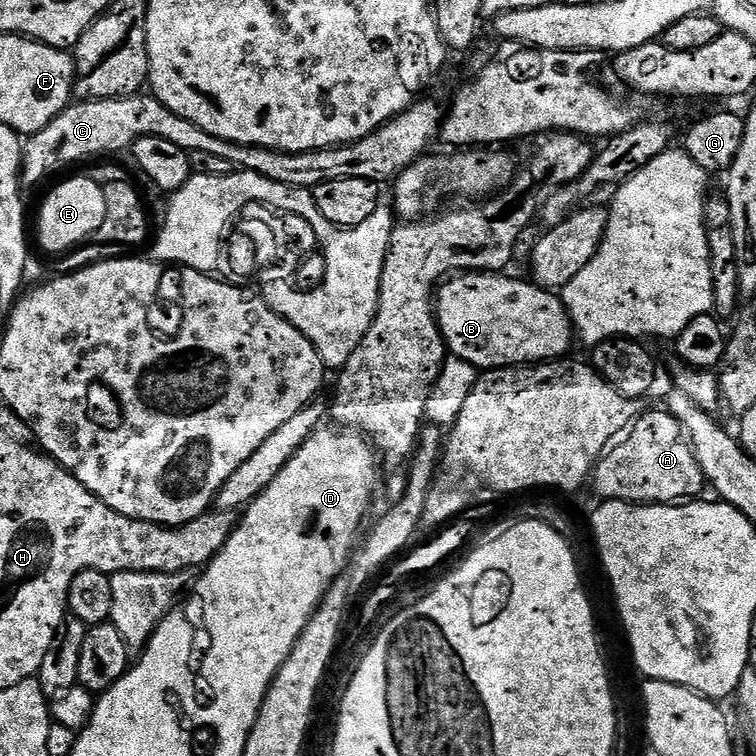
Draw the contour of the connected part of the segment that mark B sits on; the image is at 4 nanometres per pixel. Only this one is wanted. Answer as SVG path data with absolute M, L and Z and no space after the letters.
M465 272L445 279L434 296L436 325L444 335L451 355L470 362L477 370L531 366L541 362L556 362L572 348L574 329L563 299L555 291L545 290L527 279L515 280L509 274Z

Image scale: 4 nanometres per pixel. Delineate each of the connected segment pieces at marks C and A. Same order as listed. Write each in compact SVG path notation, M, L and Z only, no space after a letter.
M137 94L122 100L82 100L69 103L54 118L54 122L50 122L50 126L42 126L42 130L27 137L20 158L20 174L25 185L36 184L67 164L76 164L87 156L104 156L107 152L120 152L123 148L125 151L131 149L138 138L153 136L174 142L174 146L186 153L214 154L232 163L236 170L253 172L270 182L291 188L311 190L322 186L322 182L338 182L338 178L362 178L384 186L395 181L402 170L425 155L432 143L437 143L446 108L436 100L424 99L417 99L412 107L389 124L382 125L373 136L352 144L309 152L275 152L269 148L214 138L200 126L194 126L194 122L186 122L186 118L174 114L174 110L151 94Z
M666 410L647 412L637 416L627 435L615 446L609 447L597 460L590 477L590 488L600 495L598 497L601 501L675 505L699 497L699 492L706 488L698 458L694 458L692 443L683 426Z

